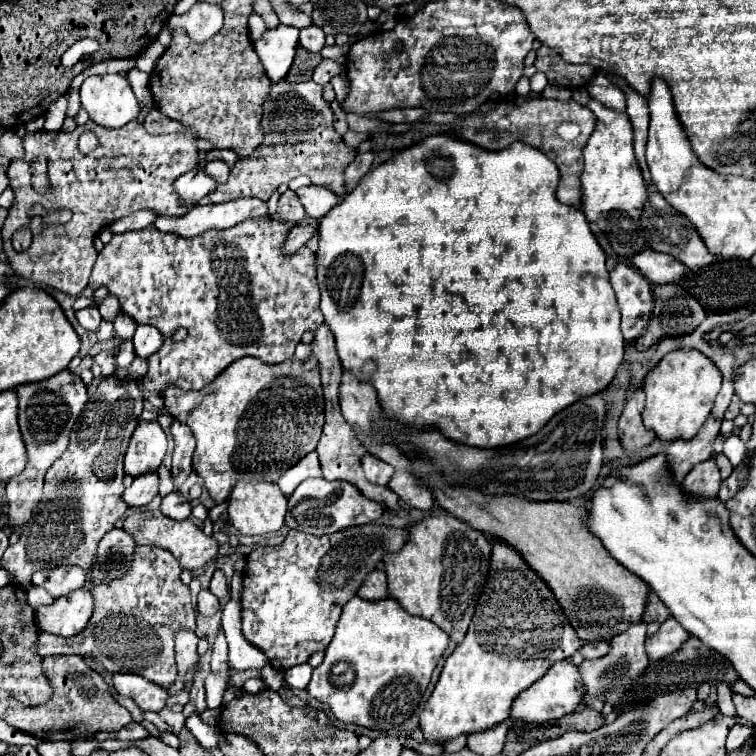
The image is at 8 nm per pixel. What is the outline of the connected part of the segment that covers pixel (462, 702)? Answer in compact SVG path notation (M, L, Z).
M489 538L489 542L491 542L489 576L477 600L469 632L465 640L445 660L435 690L425 710L421 712L421 730L427 740L447 742L459 734L479 732L505 720L511 702L519 692L523 692L535 680L539 680L555 662L573 656L583 646L549 584L537 572L533 572L533 568L525 562L525 558L519 552L515 552L507 542L495 538Z

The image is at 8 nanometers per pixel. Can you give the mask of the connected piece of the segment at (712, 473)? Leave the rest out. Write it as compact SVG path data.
M715 456L709 460L697 464L683 480L683 488L695 496L715 496L719 492L723 478L719 472L719 466L715 462Z

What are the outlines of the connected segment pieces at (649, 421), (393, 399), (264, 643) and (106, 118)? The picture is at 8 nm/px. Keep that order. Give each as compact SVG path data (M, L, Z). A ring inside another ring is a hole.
M675 350L665 354L643 380L647 394L643 410L645 426L663 440L693 438L707 420L719 386L721 374L717 366L699 350Z
M431 134L427 136L425 140L421 140L419 144L413 144L405 150L399 150L393 158L385 160L383 164L379 164L377 168L369 170L367 176L361 178L361 182L345 196L345 200L341 200L335 208L331 208L331 212L327 212L321 220L319 220L319 226L317 226L317 236L319 236L319 248L317 248L317 282L319 282L319 288L321 288L321 312L325 316L325 324L331 328L333 336L335 336L335 346L337 346L337 354L339 354L339 360L341 360L341 366L343 370L351 372L355 378L369 382L377 394L379 394L379 400L385 408L385 412L389 414L395 414L399 420L411 424L411 426L437 426L443 430L443 434L459 444L467 444L467 446L479 446L479 448L497 448L497 446L505 446L505 444L513 444L513 442L519 442L531 434L535 434L537 430L541 430L549 420L551 416L561 410L561 408L567 408L569 404L573 404L573 400L579 400L581 396L589 396L593 392L601 392L609 386L609 382L613 380L617 368L621 366L623 362L623 336L621 336L621 330L619 330L619 308L617 308L617 300L613 296L613 288L609 284L609 272L605 268L605 254L601 250L601 246L597 244L595 236L591 234L589 230L589 224L585 220L585 214L579 210L579 208L573 208L573 206L567 206L567 204L561 204L555 196L557 188L559 188L559 170L557 166L537 148L525 144L525 142L513 142L509 148L505 150L483 150L467 140L461 140L461 138L455 138L451 134Z
M367 524L367 526L345 528L329 536L311 536L305 532L289 530L283 544L273 546L273 548L269 546L255 548L247 556L247 566L243 572L245 590L243 590L241 606L243 606L245 638L253 646L261 648L267 654L269 664L281 672L307 662L307 658L313 652L325 650L329 646L341 608L345 606L345 602L349 602L357 594L365 576L377 568L377 564L385 558L385 554L399 552L405 546L407 538L409 538L409 528Z
M123 74L89 76L79 88L81 106L103 128L117 128L139 116L139 102Z

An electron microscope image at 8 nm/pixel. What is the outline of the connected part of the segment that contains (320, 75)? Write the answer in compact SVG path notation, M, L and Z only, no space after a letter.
M321 60L313 72L313 82L317 82L319 86L325 86L331 80L331 76L335 76L339 72L341 72L341 64L337 64L333 60Z

